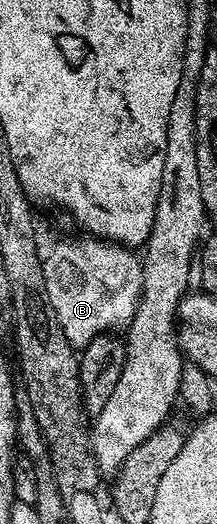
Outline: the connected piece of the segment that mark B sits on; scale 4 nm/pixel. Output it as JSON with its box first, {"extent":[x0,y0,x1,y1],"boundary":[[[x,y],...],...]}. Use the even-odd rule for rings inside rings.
{"extent":[38,233,142,349],"boundary":[[[42,233],[38,235],[38,256],[42,262],[45,302],[56,316],[58,328],[75,349],[87,347],[97,335],[117,332],[132,321],[142,292],[142,260],[131,248],[97,237],[86,237],[83,243],[73,243],[70,239],[57,239]]]}

